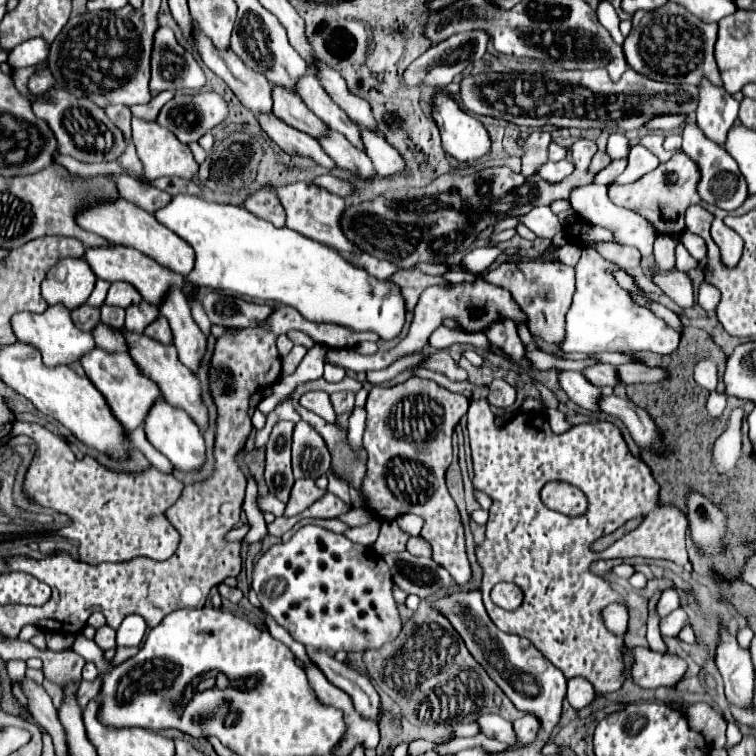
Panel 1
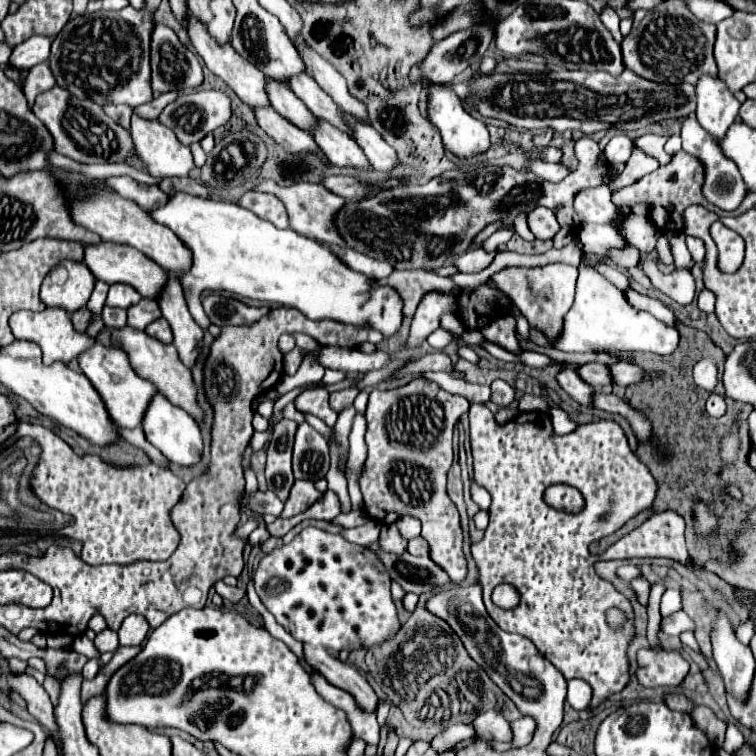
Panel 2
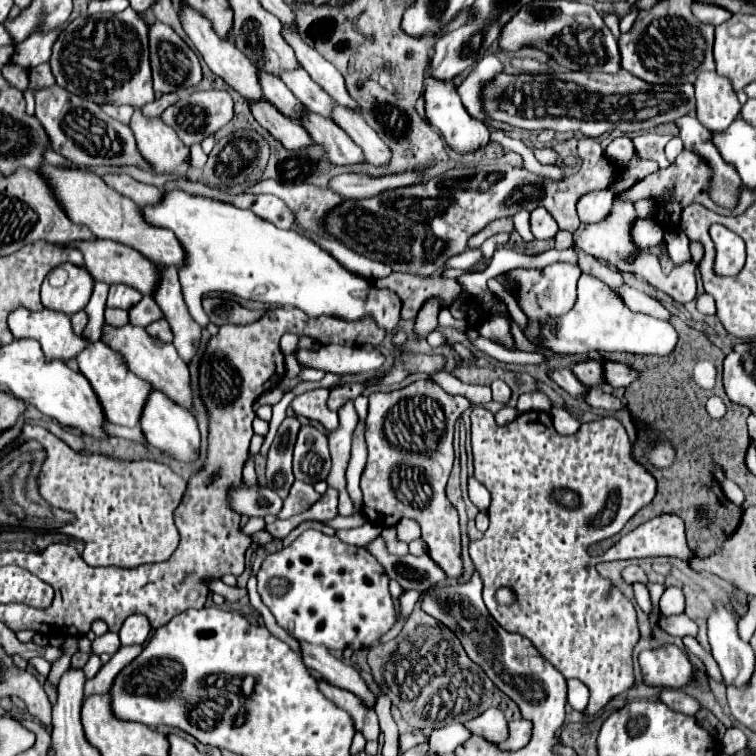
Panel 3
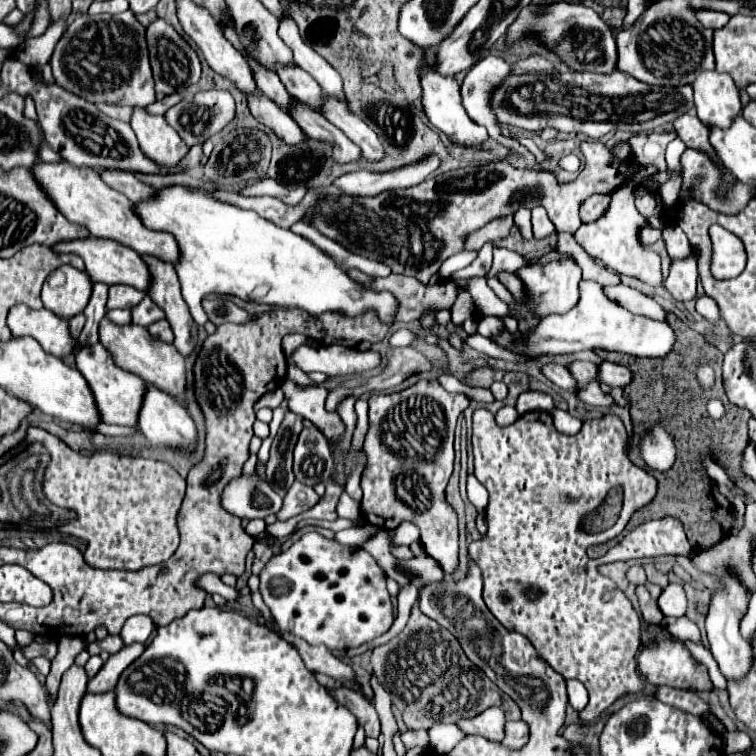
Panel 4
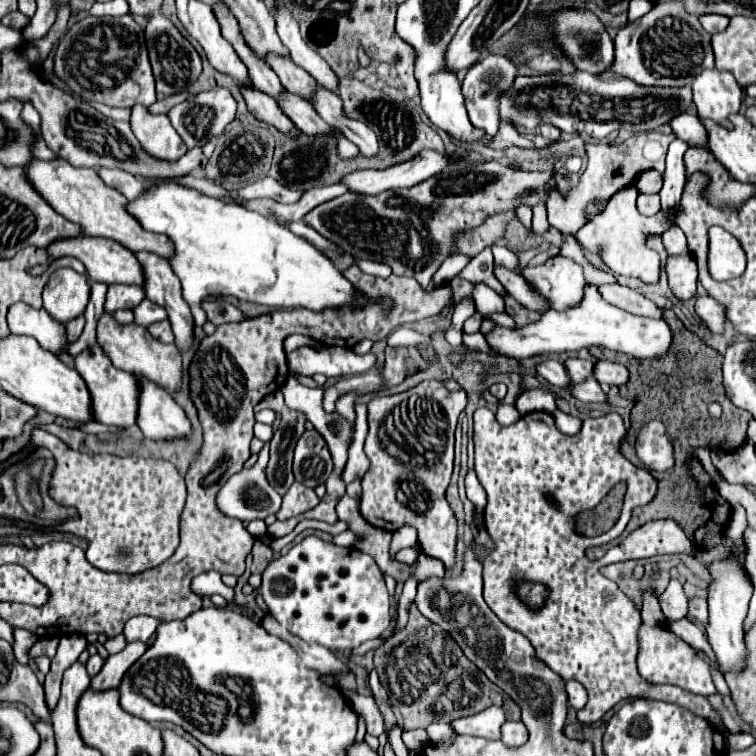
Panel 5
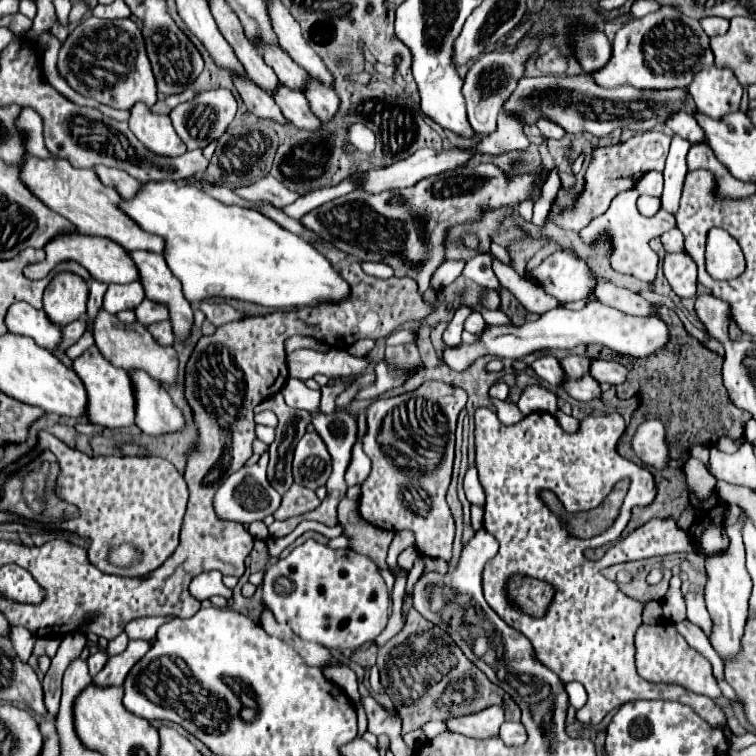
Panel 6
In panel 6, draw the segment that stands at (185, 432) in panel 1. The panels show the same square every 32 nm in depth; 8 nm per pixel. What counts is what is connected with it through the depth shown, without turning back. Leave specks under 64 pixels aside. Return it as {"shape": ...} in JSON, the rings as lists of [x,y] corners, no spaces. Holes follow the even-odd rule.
{"shape":[[[130,370],[136,402],[136,426],[144,434],[166,434],[184,428],[184,416],[162,384],[142,370]]]}

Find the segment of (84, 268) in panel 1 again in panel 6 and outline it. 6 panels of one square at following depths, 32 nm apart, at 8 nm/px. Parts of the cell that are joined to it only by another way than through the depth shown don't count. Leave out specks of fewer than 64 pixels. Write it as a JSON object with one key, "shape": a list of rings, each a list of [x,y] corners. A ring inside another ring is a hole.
{"shape":[[[60,272],[44,292],[44,312],[48,320],[64,328],[86,314],[88,284],[72,272]]]}

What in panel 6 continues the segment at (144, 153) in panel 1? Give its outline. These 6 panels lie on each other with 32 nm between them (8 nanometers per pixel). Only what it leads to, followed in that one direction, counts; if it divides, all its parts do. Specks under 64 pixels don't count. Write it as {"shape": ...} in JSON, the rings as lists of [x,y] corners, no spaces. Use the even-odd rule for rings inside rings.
{"shape":[[[144,102],[132,106],[128,122],[132,134],[154,154],[178,156],[186,152],[186,146],[178,138],[170,118],[164,114],[154,114]]]}

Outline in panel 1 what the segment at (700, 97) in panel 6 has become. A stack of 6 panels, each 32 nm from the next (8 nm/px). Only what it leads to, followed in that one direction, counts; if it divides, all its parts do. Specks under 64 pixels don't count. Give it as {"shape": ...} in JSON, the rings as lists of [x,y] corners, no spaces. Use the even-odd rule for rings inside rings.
{"shape":[[[702,80],[698,86],[698,126],[702,132],[722,146],[726,132],[738,118],[740,102],[724,90],[724,86],[714,86],[710,80]]]}

